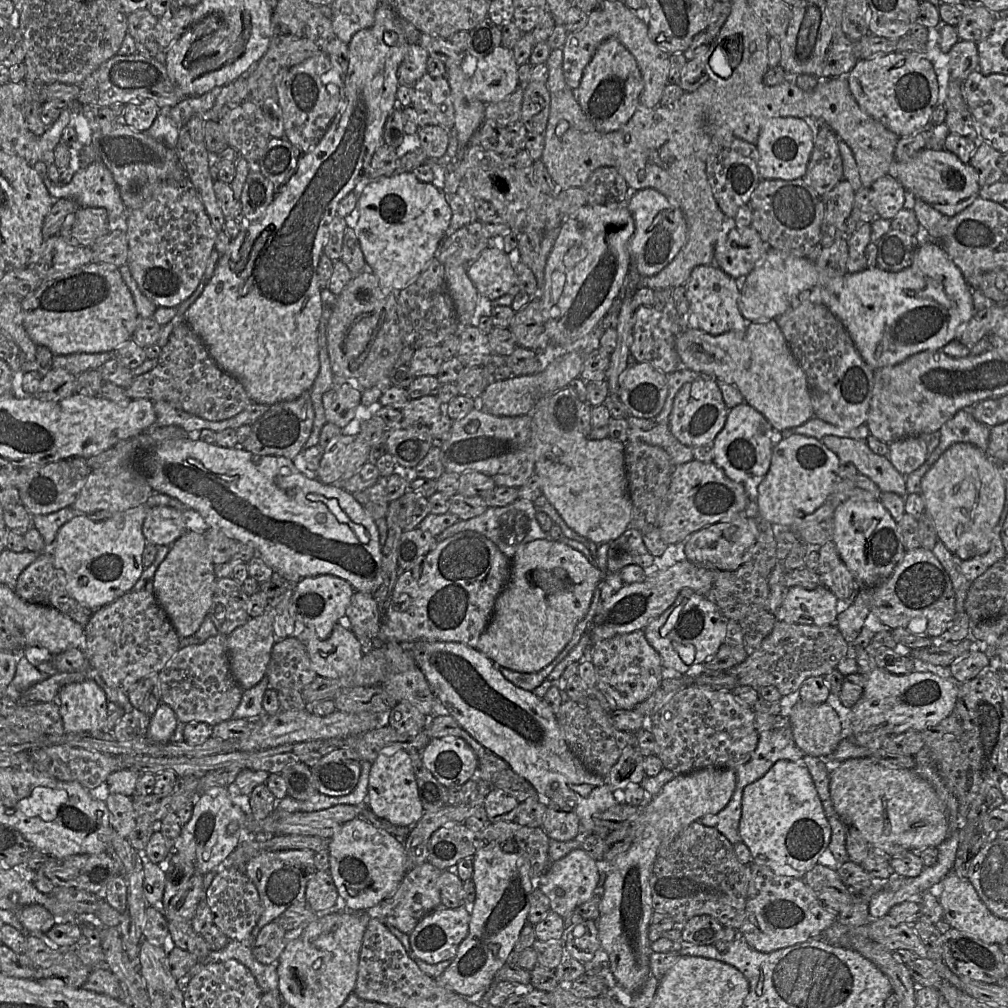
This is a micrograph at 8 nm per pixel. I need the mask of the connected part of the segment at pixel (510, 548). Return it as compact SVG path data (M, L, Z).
M517 499L505 507L490 507L483 514L468 520L459 520L446 528L436 538L441 542L462 531L474 531L490 539L498 549L509 559L526 543L537 539L549 539L549 534L543 531L536 520L536 509L533 502Z

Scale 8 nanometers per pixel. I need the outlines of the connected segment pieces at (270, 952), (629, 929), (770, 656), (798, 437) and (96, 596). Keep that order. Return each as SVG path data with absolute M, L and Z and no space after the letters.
M271 922L258 933L253 942L252 953L258 962L271 964L278 961L286 944L284 929L277 922Z
M707 767L703 769L694 770L687 774L674 776L673 779L671 779L663 786L662 790L657 795L650 798L647 804L644 804L643 813L639 815L639 828L637 829L637 835L632 841L630 847L625 852L619 854L612 862L605 864L607 868L607 875L603 886L603 894L601 896L600 916L597 920L598 935L601 947L607 952L609 956L608 967L611 970L618 986L621 989L623 989L625 992L629 994L634 994L636 991L639 990L644 981L650 975L650 956L652 950L650 947L651 943L648 939L648 930L651 924L651 917L654 912L652 905L652 894L650 888L650 876L651 876L652 866L660 846L662 845L663 842L668 841L670 838L672 838L673 836L684 830L685 828L687 828L690 824L694 822L699 822L702 817L710 814L717 814L718 812L720 812L731 799L735 787L736 787L736 772L732 768Z
M779 620L758 649L750 651L742 664L725 673L733 676L738 686L755 689L773 686L781 696L786 696L797 692L806 679L829 674L846 656L849 656L849 644L835 626L816 627Z
M775 432L780 433L782 439L773 446L769 470L757 486L759 515L774 527L792 527L797 521L813 513L829 499L834 485L839 480L840 460L832 450L814 437L801 434L783 436L782 432Z
M141 505L103 520L94 520L86 515L80 515L60 528L52 546L47 550L50 550L53 555L55 567L64 572L68 593L82 606L95 611L133 591L134 585L145 569L143 554L147 540L142 528L149 509L146 505Z

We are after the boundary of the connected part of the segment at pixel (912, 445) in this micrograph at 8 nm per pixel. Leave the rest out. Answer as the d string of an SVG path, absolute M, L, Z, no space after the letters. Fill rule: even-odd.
M920 436L906 437L889 444L888 458L896 470L906 476L927 460L927 447Z

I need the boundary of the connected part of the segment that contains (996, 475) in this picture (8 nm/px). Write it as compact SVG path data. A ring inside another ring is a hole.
M963 442L951 445L923 476L920 494L925 502L925 511L934 521L938 540L951 553L962 560L968 560L989 551L991 533L998 524L1005 505L1006 490L1005 480L986 450Z

